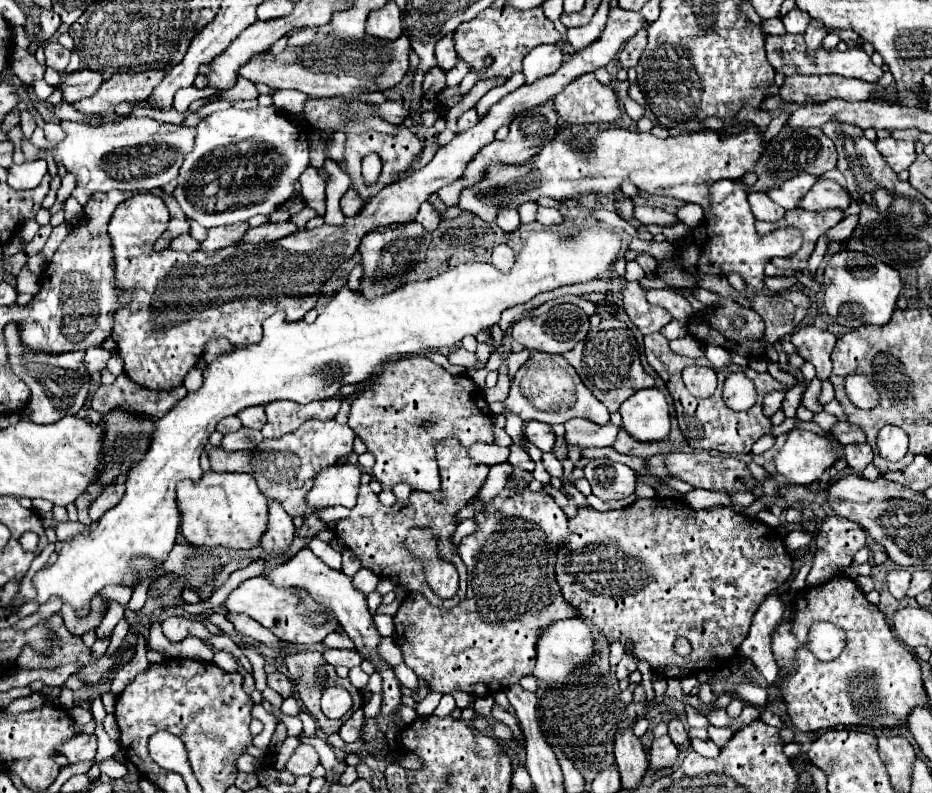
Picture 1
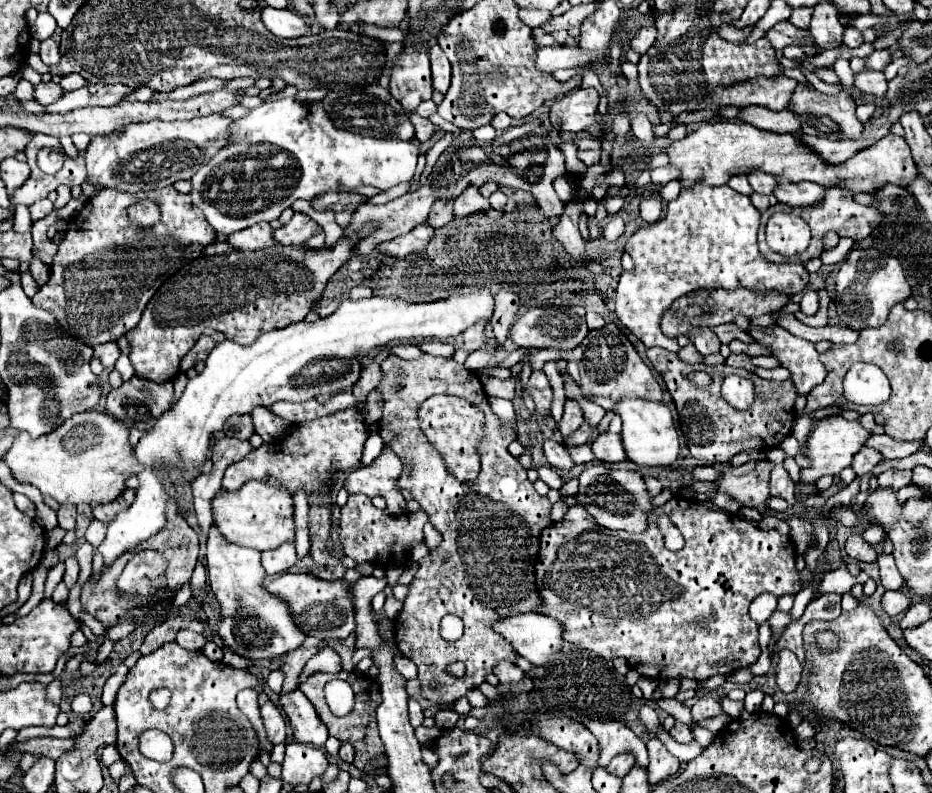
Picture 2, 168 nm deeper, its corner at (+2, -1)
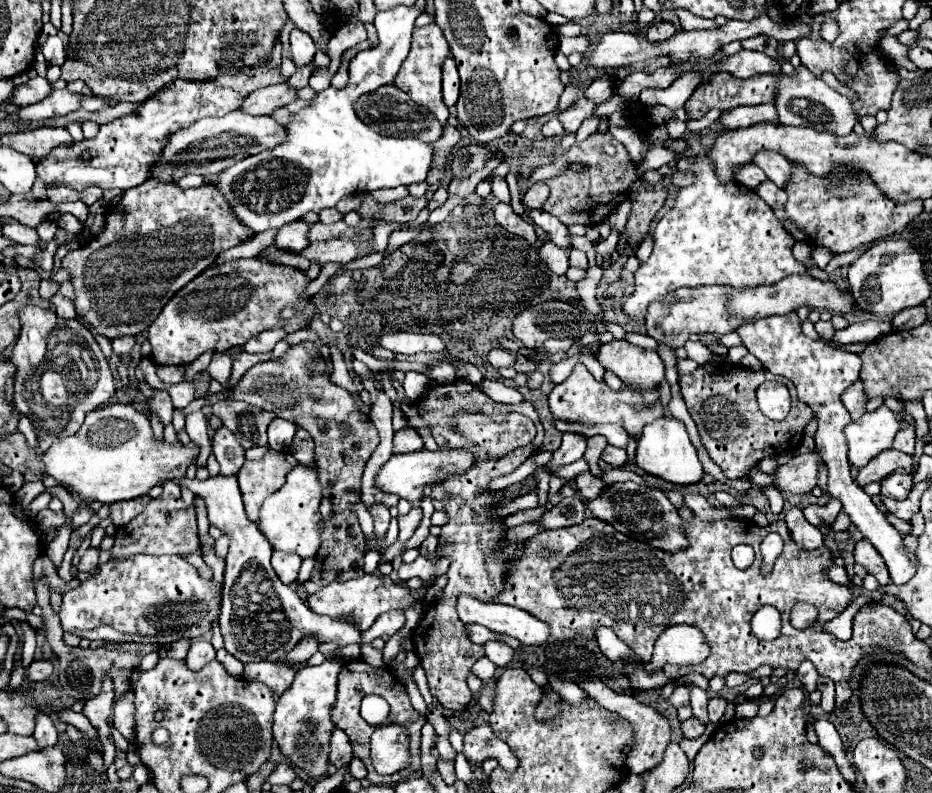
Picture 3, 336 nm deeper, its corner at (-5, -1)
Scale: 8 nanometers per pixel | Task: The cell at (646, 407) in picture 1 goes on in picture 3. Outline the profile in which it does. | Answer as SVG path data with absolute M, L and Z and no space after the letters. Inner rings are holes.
M662 415L642 429L638 437L638 447L636 447L636 465L650 475L658 475L678 485L696 483L702 479L702 465L698 461L694 445L688 439L686 427L680 419L670 415Z

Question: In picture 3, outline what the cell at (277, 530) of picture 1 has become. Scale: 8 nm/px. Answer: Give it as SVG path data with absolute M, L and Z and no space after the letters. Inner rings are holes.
M272 553L272 567L274 567L276 575L280 577L280 581L284 581L288 585L296 581L300 563L302 563L302 559L294 553Z

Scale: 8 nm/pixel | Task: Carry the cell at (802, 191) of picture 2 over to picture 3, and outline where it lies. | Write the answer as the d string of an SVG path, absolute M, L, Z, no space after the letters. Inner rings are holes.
M760 153L754 157L754 163L760 169L764 169L768 179L772 183L776 183L778 187L784 189L788 185L792 169L790 169L790 161L786 161L780 153Z

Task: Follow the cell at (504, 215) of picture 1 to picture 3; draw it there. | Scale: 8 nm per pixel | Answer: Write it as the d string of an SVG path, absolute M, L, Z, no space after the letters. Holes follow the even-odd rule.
M494 177L492 179L492 195L500 203L510 203L510 191L508 191L508 183L506 183L504 177Z

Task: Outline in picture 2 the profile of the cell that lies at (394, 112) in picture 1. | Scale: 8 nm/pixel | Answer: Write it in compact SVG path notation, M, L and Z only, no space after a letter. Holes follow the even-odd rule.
M411 113L411 123L415 125L415 131L417 131L417 137L419 137L419 143L425 143L431 139L431 135L437 131L437 127L429 121L429 119L423 119L419 117L417 113Z

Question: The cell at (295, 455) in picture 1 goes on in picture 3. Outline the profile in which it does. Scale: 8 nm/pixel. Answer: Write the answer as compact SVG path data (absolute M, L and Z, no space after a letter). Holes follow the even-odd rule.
M270 451L260 461L246 461L238 473L238 485L244 497L246 515L256 521L258 507L262 501L280 489L290 469L294 469L298 461L290 451Z

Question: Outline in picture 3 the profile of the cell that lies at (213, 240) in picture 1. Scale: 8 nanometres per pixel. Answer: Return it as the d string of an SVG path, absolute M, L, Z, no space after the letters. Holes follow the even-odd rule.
M292 221L292 223L288 223L288 225L282 225L282 227L276 231L274 247L284 249L284 251L300 253L300 251L304 251L304 249L308 247L306 233L308 233L308 225L306 225L304 221Z

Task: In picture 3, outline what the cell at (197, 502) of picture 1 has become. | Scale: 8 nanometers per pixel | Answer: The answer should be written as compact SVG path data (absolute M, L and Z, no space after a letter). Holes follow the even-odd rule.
M298 465L286 475L286 483L272 493L260 507L260 517L256 521L260 533L270 541L274 551L296 553L302 559L314 557L320 547L320 485L316 469Z

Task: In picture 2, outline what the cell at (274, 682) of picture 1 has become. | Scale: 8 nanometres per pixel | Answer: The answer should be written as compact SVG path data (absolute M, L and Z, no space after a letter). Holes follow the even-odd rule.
M297 689L287 695L281 695L279 703L281 703L283 713L289 719L293 737L301 743L309 743L309 745L315 745L321 749L329 737L329 731L327 731L325 723L319 719L311 701Z

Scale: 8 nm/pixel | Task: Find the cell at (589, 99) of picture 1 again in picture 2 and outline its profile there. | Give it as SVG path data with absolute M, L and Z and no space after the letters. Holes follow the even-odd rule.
M577 89L561 99L553 101L549 121L557 131L563 133L581 133L585 127L593 123L593 115L597 113L599 93L595 89Z

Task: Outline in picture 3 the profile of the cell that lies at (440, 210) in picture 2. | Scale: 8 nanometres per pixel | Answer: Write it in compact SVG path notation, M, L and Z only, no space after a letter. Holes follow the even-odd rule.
M496 157L496 159L492 159L492 161L488 161L486 163L486 167L482 169L482 171L478 171L478 173L472 173L472 177L468 177L468 179L462 179L462 181L452 181L450 185L448 185L448 195L456 195L456 197L468 197L474 189L476 189L476 185L500 163L502 159L500 157Z

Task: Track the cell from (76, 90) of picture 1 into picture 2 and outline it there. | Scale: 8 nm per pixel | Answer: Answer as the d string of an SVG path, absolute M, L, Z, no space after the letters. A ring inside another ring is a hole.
M53 81L39 83L39 85L33 87L33 97L41 105L51 105L53 101L57 101L57 97L61 97L61 93L63 93L61 85L59 83L53 83Z

